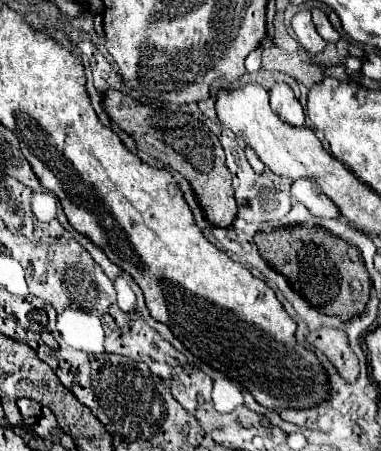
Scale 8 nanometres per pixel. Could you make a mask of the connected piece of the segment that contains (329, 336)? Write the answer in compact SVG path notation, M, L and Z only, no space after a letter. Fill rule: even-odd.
M317 329L307 333L307 343L317 347L337 369L337 373L347 381L353 383L359 375L359 365L357 365L357 357L351 351L347 337L343 331L339 329Z

